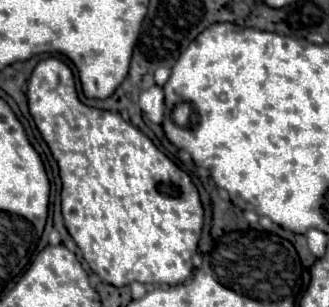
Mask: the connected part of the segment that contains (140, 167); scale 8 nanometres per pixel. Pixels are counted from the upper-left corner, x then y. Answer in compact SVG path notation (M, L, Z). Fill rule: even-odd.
M46 58L36 64L26 96L36 128L60 168L64 226L92 272L112 286L128 286L130 282L182 284L191 277L191 258L198 248L204 210L190 176L166 158L138 128L122 120L120 114L80 104L72 70L58 58Z

